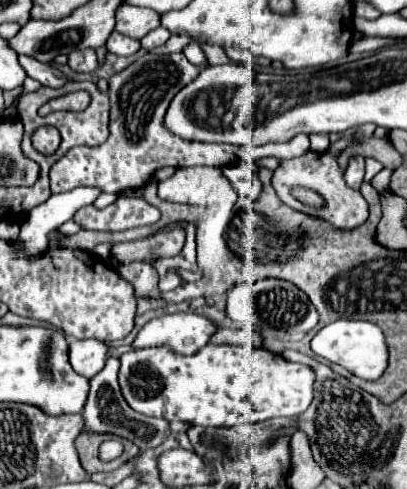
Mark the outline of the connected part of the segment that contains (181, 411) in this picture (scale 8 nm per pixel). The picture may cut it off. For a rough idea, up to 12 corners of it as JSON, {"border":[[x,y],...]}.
{"border":[[253,346],[121,356],[145,416],[237,426],[299,416],[315,372]]}

